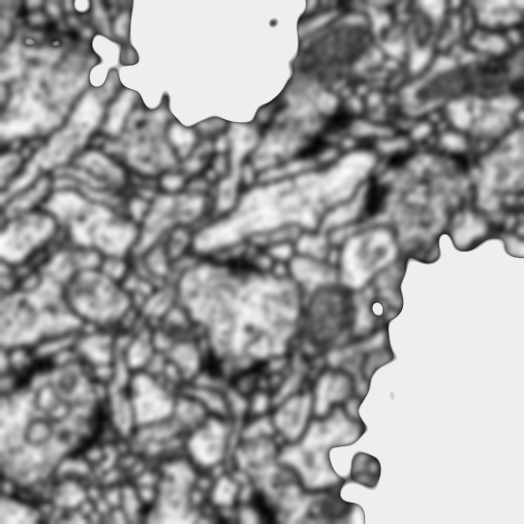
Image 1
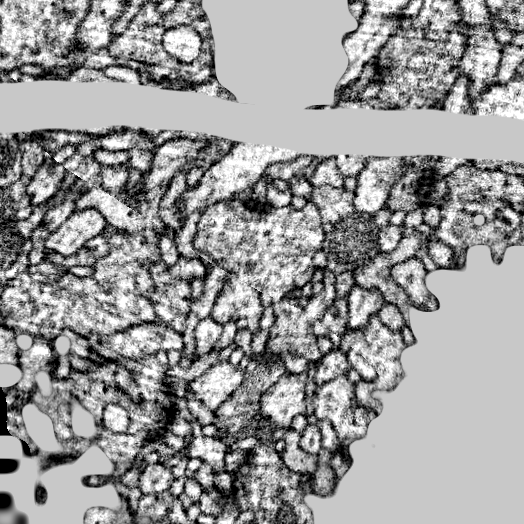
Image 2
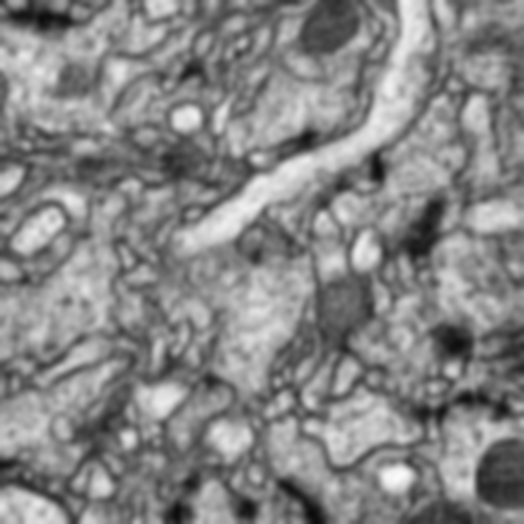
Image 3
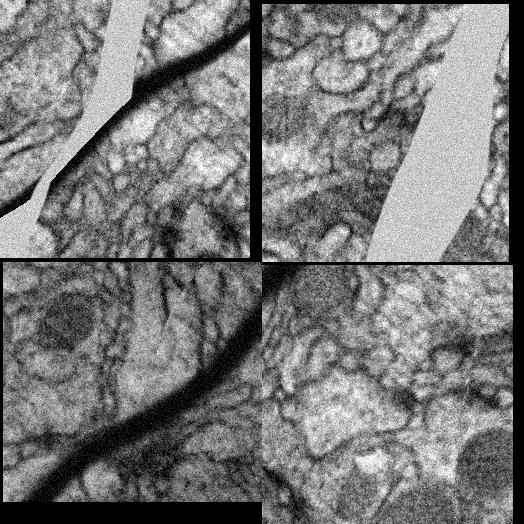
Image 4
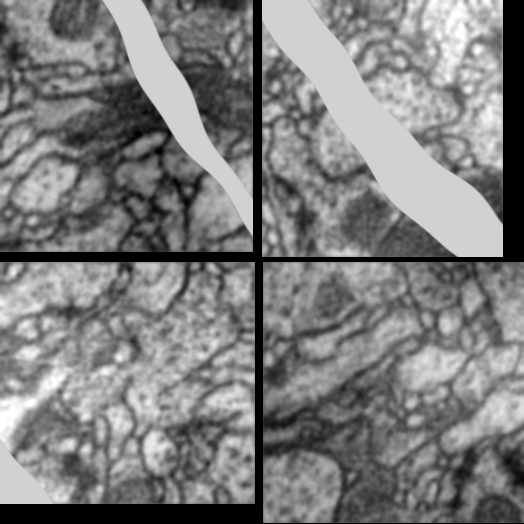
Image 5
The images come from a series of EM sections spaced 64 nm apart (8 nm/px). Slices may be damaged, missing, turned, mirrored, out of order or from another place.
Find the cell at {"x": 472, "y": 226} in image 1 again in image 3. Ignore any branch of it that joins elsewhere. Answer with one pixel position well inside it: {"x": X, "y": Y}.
{"x": 476, "y": 117}

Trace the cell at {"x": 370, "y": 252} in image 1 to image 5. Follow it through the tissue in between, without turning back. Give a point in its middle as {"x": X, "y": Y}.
{"x": 163, "y": 456}

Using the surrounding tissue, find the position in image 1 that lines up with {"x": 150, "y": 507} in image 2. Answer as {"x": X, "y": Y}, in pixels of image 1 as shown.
{"x": 59, "y": 521}

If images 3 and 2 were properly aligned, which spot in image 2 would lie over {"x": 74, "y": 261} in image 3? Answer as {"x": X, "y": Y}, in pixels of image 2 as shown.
{"x": 115, "y": 256}

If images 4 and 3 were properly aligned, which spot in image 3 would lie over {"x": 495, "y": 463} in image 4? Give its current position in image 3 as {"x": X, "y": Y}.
{"x": 513, "y": 475}

